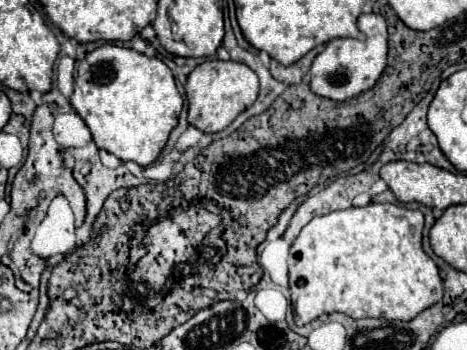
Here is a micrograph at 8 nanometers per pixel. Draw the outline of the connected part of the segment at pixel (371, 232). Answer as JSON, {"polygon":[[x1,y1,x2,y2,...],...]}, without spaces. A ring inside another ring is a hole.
{"polygon":[[367,204,363,208,347,208,341,212,331,212,325,216,315,216,305,228,299,232,295,242,289,248,289,290,291,290,291,306,297,326,305,326,311,320,331,314,331,312,343,312,351,318,385,318,385,320,413,320,419,312,425,308,437,304,443,298,443,280,439,276,439,268,435,262,423,252,421,248,421,232,423,232,423,214,419,210,409,210,397,204]]}

